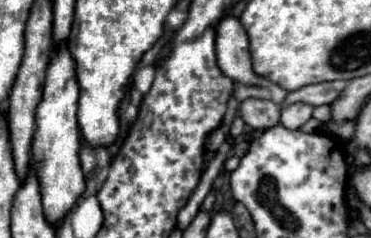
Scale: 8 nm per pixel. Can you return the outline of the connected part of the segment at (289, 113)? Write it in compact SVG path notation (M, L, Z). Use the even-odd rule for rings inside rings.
M305 104L281 108L281 124L287 130L299 130L311 118L311 112L313 112L313 106L305 106Z

